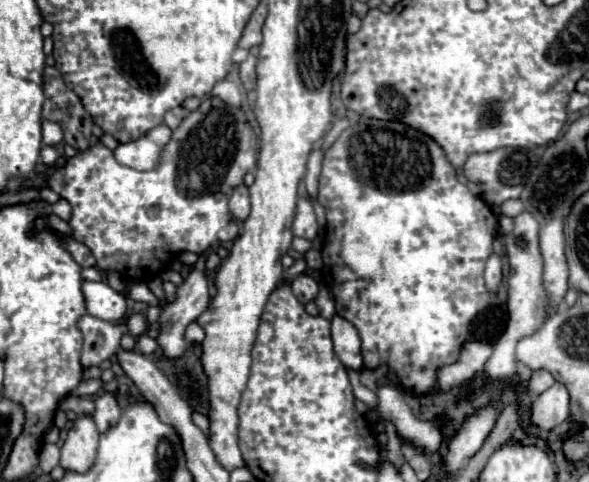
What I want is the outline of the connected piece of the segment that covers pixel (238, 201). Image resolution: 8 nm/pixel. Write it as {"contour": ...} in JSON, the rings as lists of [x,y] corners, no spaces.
{"contour":[[[242,183],[238,185],[230,195],[230,211],[236,219],[246,219],[250,213],[250,199],[248,199],[248,187]]]}

